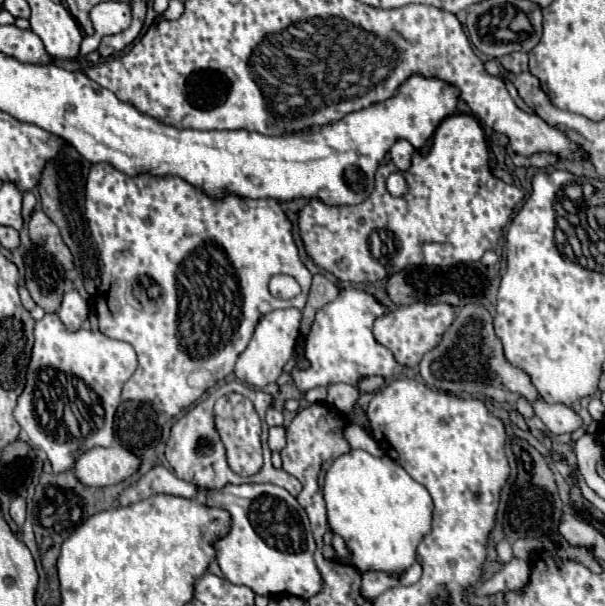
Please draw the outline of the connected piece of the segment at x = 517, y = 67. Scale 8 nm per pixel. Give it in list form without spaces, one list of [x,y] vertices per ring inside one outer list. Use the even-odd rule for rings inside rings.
[[[508,53],[506,57],[500,59],[500,63],[504,65],[506,71],[510,71],[514,75],[528,71],[528,55],[526,53]]]

